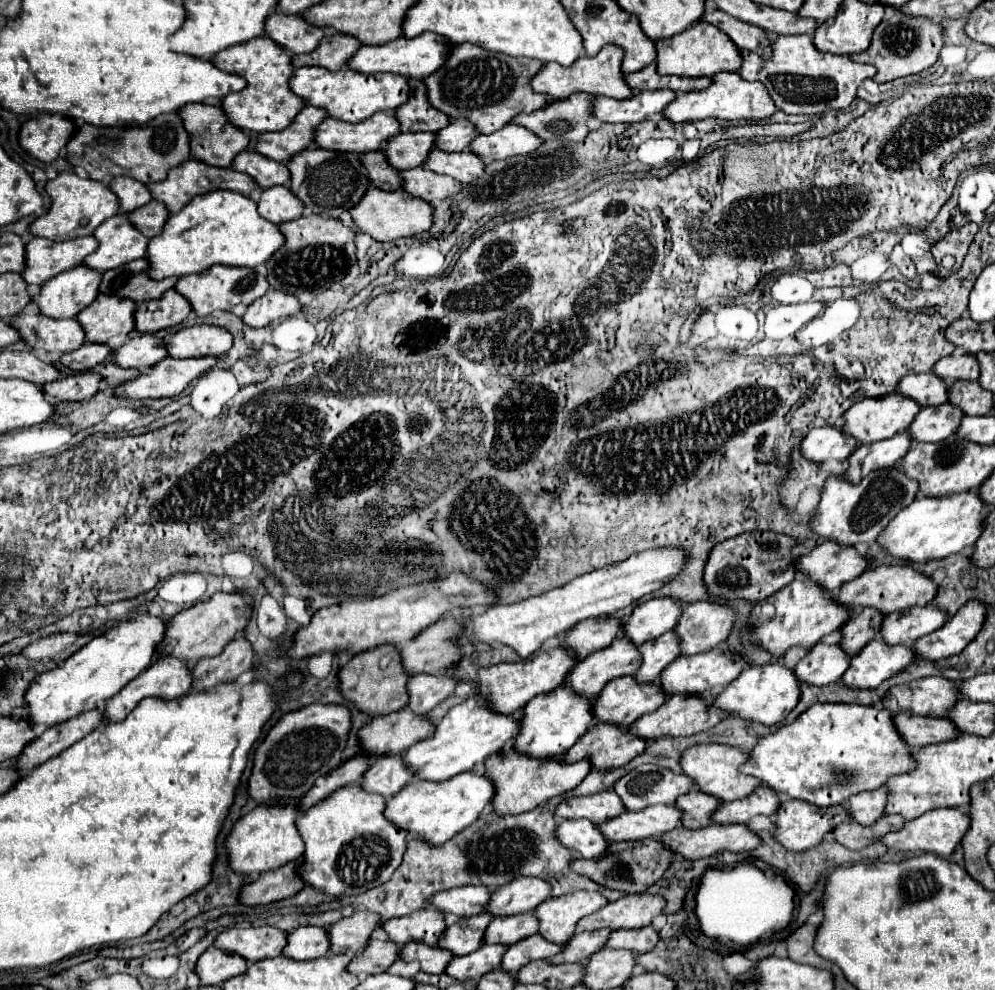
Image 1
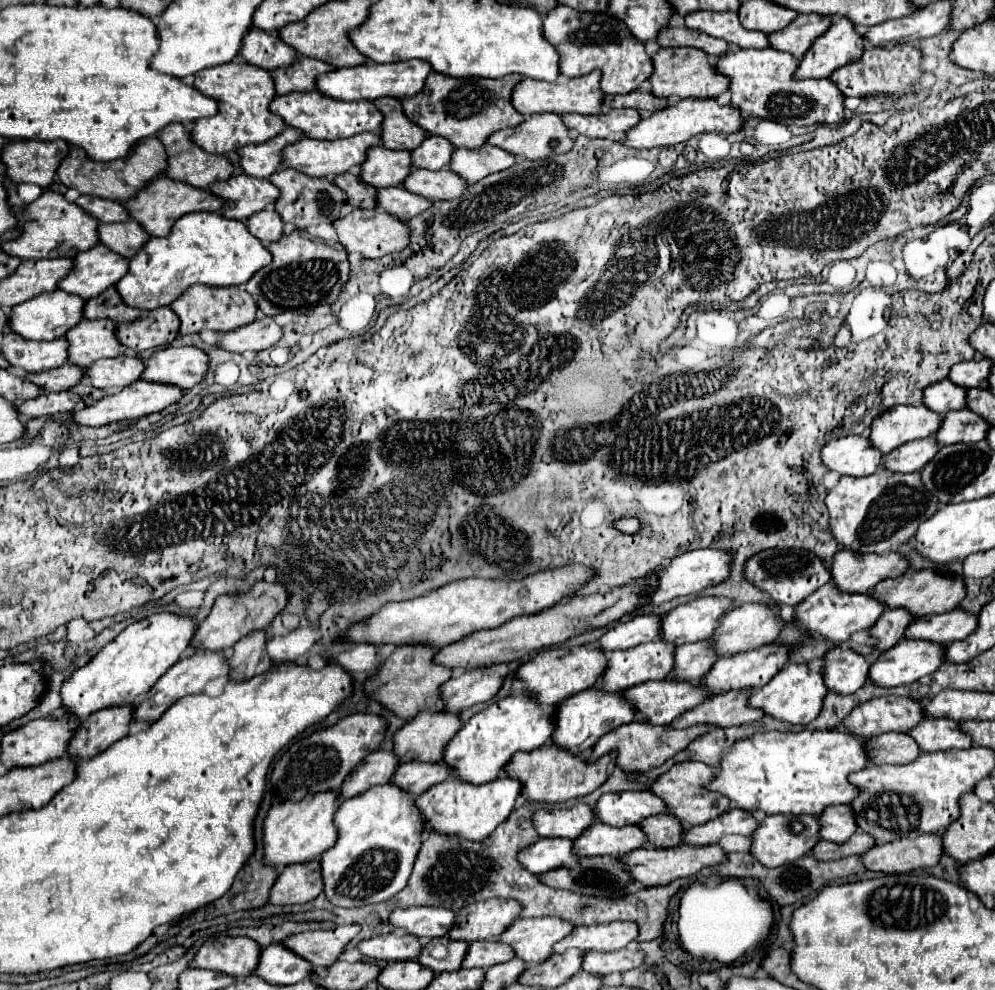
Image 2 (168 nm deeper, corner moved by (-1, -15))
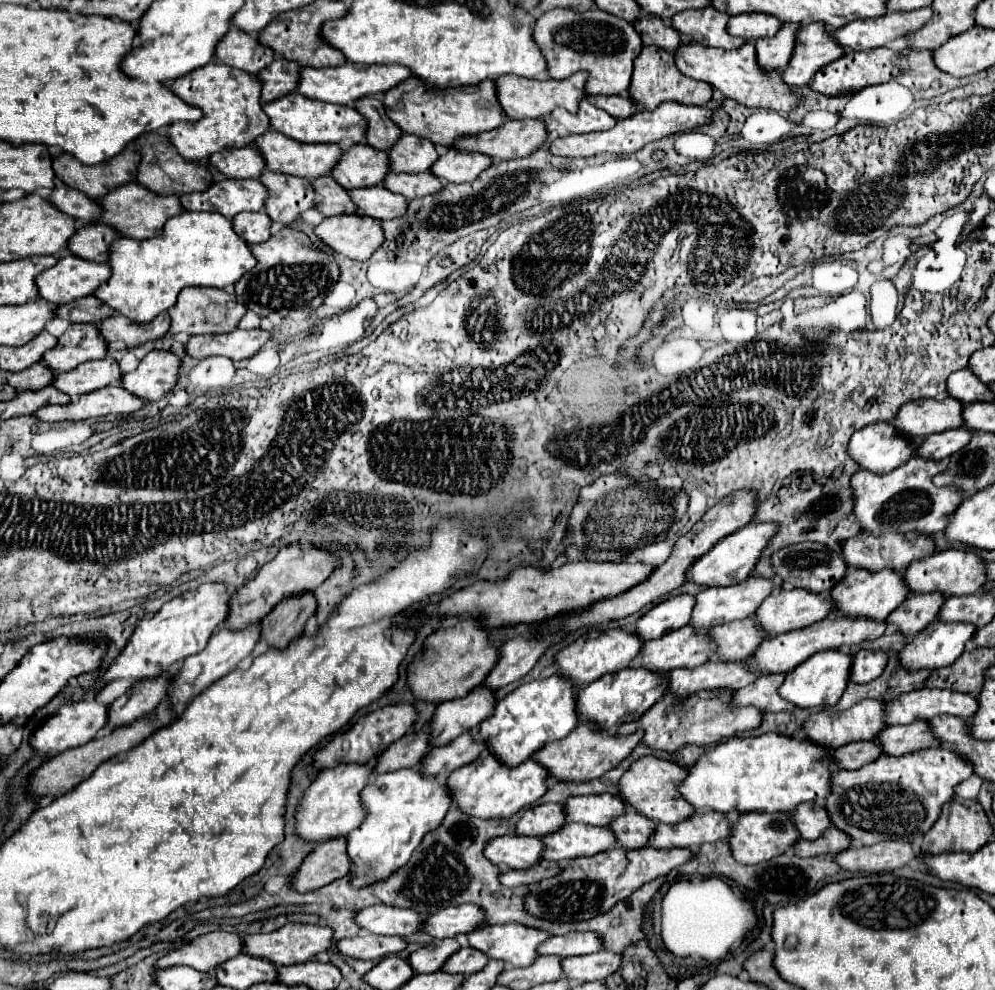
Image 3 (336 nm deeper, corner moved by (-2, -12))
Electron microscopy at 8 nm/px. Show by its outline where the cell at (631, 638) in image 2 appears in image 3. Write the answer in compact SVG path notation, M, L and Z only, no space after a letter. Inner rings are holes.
M677 595L671 597L653 609L649 609L637 623L635 631L641 639L659 639L691 621L691 613L695 607L693 595Z

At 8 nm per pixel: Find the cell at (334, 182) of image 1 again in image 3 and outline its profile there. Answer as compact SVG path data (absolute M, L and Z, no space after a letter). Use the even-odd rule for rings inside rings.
M265 169L259 181L269 193L265 201L265 213L271 217L271 221L291 225L301 211L315 207L315 191L305 179L283 177L281 173L271 173Z

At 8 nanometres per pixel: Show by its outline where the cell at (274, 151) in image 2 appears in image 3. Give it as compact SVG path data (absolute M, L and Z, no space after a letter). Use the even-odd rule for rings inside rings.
M255 147L225 149L209 157L209 167L221 171L227 179L257 179L261 175L263 157L259 157Z

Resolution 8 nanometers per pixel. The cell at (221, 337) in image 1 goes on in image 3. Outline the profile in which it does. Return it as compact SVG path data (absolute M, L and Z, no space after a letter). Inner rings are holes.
M151 351L139 361L135 371L121 377L121 385L139 399L157 401L171 391L171 387L177 383L177 375L179 359L173 353Z

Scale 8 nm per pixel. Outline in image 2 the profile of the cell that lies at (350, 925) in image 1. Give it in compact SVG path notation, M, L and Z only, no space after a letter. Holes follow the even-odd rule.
M358 924L338 926L334 930L300 932L286 938L284 944L292 952L310 960L314 966L332 966L358 932L360 932Z

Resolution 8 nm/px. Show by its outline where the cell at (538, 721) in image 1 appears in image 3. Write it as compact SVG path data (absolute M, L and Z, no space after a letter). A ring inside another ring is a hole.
M645 667L639 669L621 669L617 673L609 673L591 685L579 689L577 697L577 713L581 721L593 721L601 725L605 731L617 731L619 725L639 719L649 707L653 707L667 691L667 681L663 673L651 673Z

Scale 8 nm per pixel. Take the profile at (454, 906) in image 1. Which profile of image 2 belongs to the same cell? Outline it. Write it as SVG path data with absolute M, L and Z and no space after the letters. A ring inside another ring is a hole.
M396 908L388 922L414 936L436 938L446 936L446 932L456 924L456 912L450 908Z

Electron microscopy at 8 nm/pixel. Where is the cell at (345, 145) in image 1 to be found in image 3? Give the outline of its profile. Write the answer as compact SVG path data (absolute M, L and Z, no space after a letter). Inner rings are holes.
M267 131L263 137L257 137L257 151L263 155L269 171L295 175L303 179L317 179L329 175L335 157L339 157L339 145L299 145L281 133Z

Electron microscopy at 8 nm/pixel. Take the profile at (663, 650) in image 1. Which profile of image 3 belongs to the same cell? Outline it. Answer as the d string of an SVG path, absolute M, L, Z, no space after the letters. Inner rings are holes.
M745 617L713 627L711 637L715 639L717 655L723 657L723 661L741 661L751 657L771 635L757 625L755 617Z

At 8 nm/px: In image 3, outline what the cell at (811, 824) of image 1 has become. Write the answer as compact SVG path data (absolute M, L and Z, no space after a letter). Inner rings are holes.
M743 813L733 825L729 835L729 847L733 857L743 865L755 865L759 861L769 861L771 857L785 853L793 847L799 833L791 825L789 813Z

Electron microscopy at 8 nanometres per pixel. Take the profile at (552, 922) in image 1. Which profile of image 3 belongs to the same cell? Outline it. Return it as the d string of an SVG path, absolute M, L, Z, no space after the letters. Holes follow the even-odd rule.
M483 925L467 933L469 947L485 953L489 959L501 959L509 967L527 967L535 961L535 947L551 935L525 925Z

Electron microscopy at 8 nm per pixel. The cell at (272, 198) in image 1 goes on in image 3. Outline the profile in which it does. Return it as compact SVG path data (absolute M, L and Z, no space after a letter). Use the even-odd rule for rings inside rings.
M257 211L257 213L239 213L233 217L233 231L247 241L247 245L263 243L271 237L269 233L271 219L267 213Z

